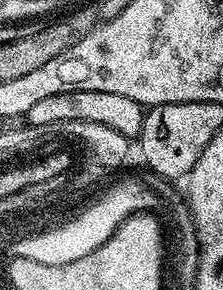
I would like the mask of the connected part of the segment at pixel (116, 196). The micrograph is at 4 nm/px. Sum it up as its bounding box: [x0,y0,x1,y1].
[16,179,156,265]

